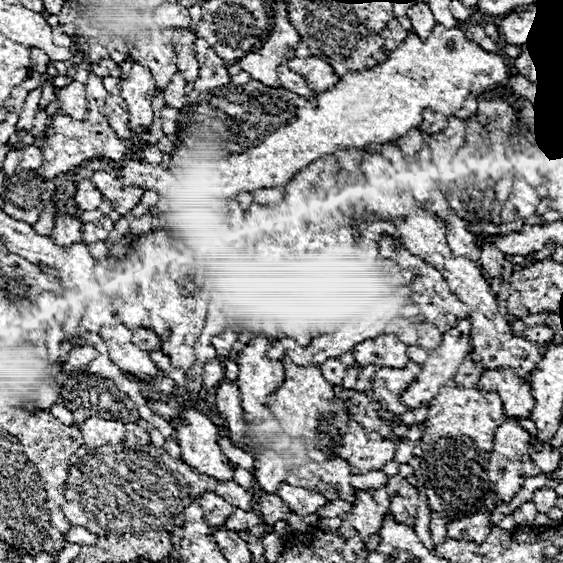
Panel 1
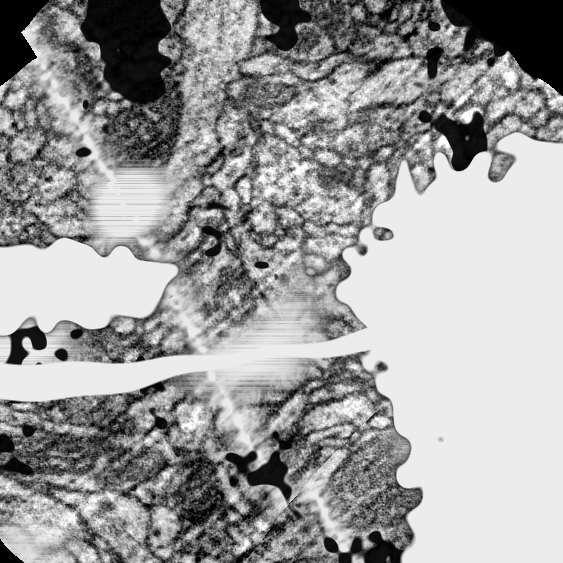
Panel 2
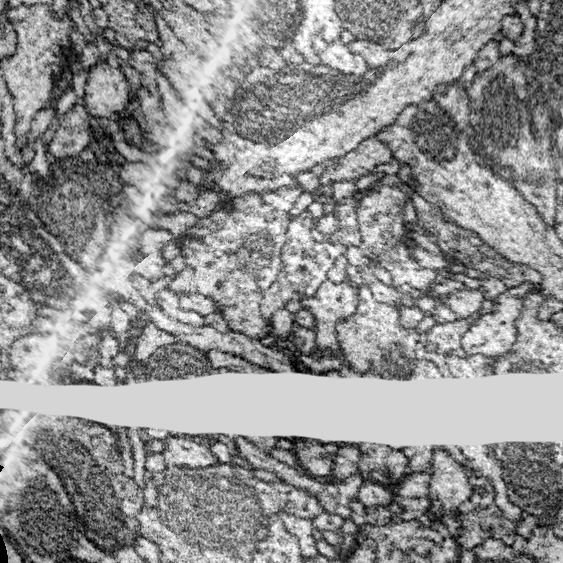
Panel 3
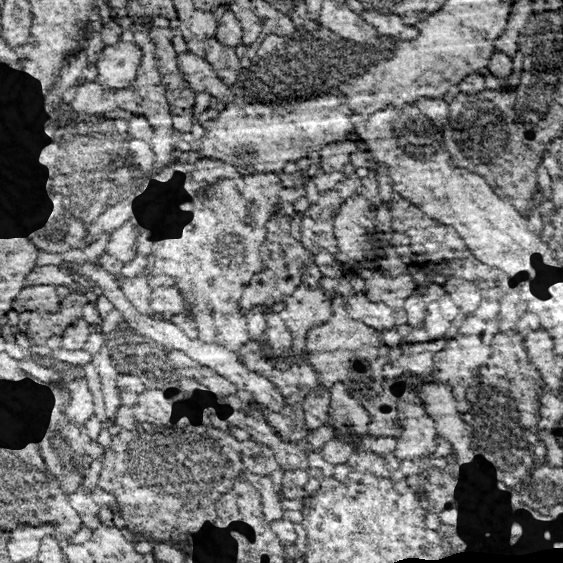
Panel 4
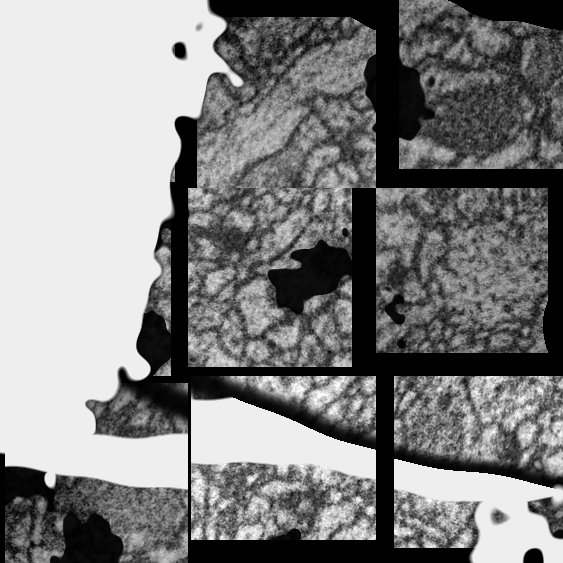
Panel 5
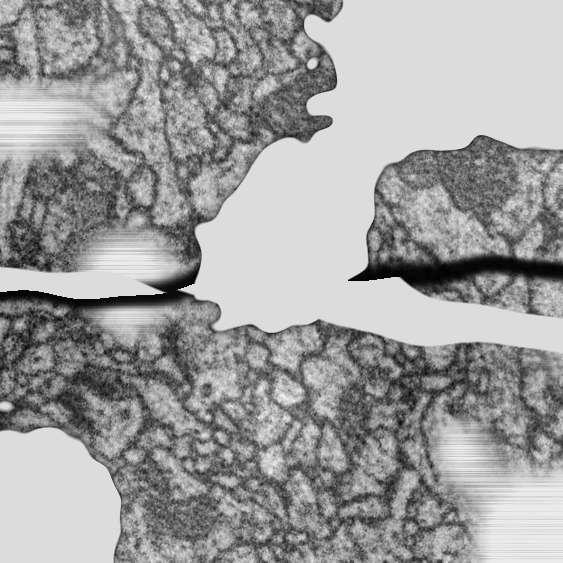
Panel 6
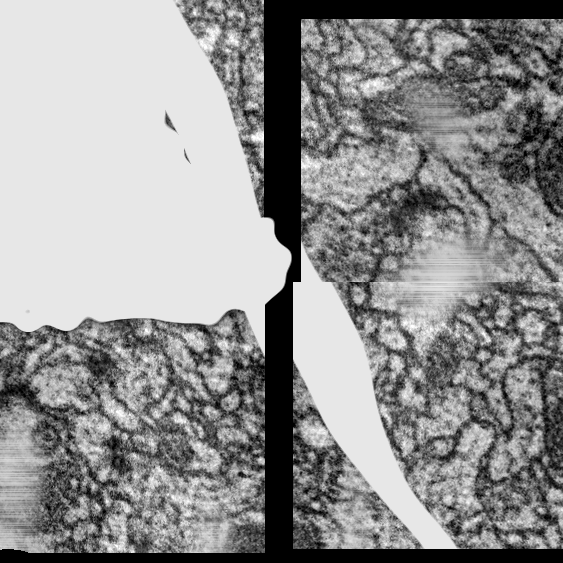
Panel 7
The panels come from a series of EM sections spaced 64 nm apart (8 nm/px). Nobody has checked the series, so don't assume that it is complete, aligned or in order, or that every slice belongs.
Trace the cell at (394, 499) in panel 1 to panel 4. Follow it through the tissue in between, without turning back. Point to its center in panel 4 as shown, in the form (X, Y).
(441, 490)

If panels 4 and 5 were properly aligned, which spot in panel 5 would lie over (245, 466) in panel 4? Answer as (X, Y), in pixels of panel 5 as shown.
(448, 387)

